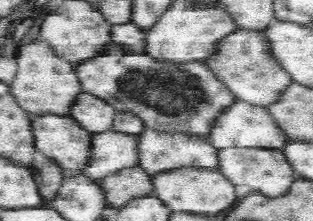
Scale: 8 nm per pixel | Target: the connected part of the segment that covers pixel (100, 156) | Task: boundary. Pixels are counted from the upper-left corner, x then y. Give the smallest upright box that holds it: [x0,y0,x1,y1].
[82,130,143,178]

